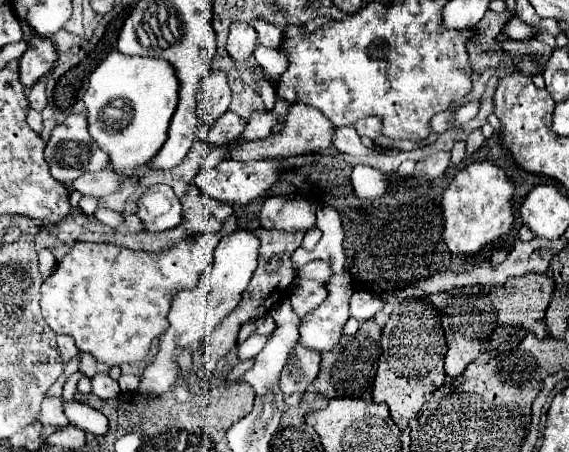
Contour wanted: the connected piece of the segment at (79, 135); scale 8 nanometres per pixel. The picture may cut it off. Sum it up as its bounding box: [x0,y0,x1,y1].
[44,114,110,184]

